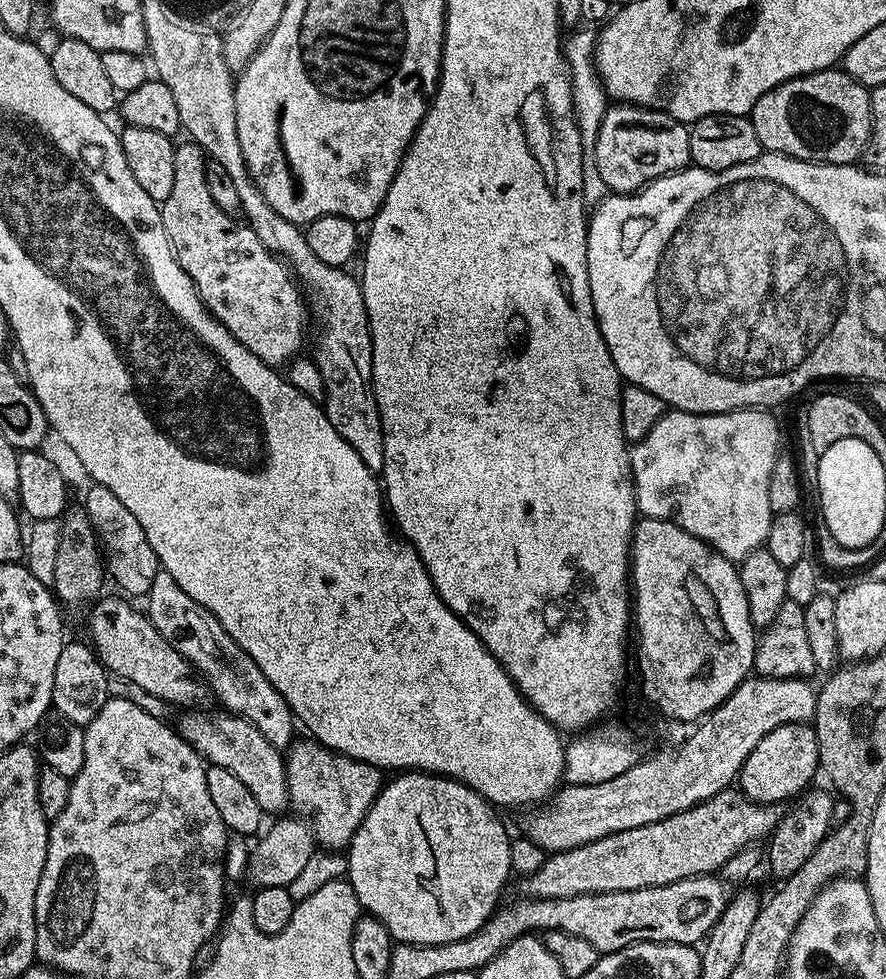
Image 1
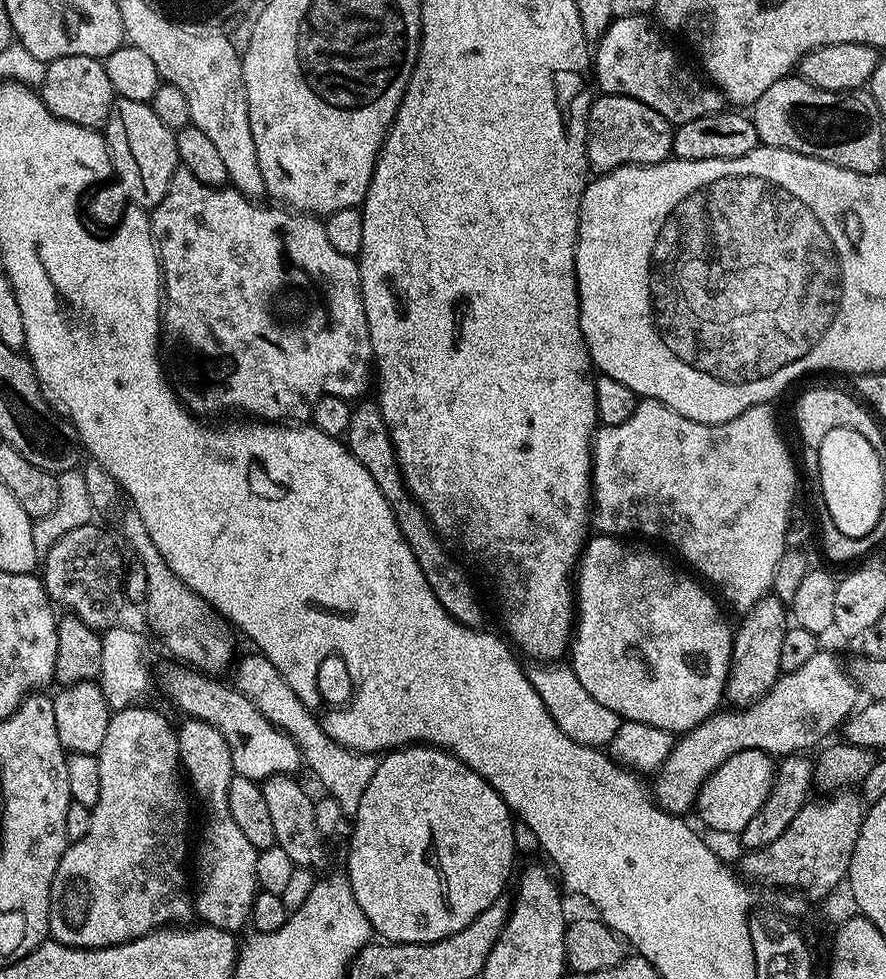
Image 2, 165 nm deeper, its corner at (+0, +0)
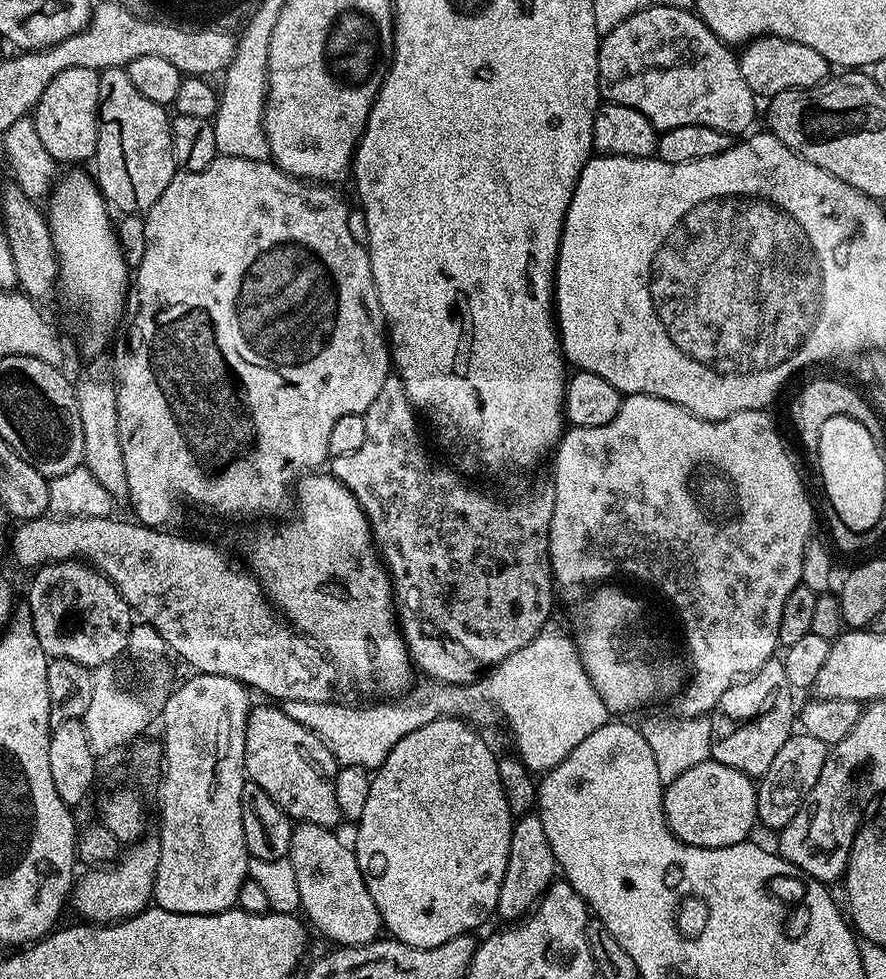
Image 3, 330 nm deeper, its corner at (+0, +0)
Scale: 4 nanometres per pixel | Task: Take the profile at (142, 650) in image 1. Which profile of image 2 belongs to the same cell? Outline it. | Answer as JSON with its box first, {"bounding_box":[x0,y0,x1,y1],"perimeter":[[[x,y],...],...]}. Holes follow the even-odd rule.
{"bounding_box":[158,662,302,782],"perimeter":[[[180,662],[171,663],[161,672],[159,669],[158,688],[185,712],[185,717],[214,726],[214,730],[218,730],[218,734],[226,738],[235,775],[263,782],[272,776],[296,774],[302,768],[296,743],[266,718],[262,718],[258,706],[254,706],[250,698],[243,696],[231,683],[223,684],[215,675],[205,674]]]}

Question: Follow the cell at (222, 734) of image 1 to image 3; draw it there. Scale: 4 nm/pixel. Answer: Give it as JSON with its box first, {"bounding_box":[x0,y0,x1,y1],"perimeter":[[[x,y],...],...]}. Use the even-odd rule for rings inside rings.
{"bounding_box":[286,823,382,948],"perimeter":[[[297,823],[292,829],[286,859],[293,864],[300,908],[307,923],[313,929],[316,927],[326,939],[333,940],[333,945],[356,948],[377,939],[382,925],[378,906],[374,906],[362,870],[358,870],[355,851],[349,845],[347,848],[336,834],[333,829],[317,824]]]}

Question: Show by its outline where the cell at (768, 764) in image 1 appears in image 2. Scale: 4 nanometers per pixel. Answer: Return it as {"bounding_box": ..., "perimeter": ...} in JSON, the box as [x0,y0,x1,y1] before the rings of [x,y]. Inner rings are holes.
{"bounding_box":[694,748,777,834],"perimeter":[[[760,748],[742,750],[726,758],[726,762],[722,762],[722,766],[718,766],[718,770],[714,770],[714,774],[710,774],[708,781],[701,786],[696,795],[694,812],[700,815],[706,827],[716,832],[739,834],[766,802],[776,778],[777,765],[777,761]]]}

